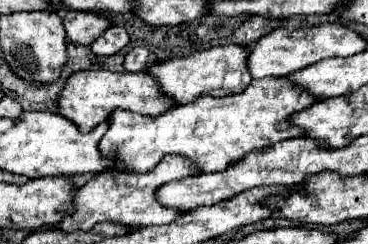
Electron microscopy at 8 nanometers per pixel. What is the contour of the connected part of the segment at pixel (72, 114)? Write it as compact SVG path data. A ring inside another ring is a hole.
M100 69L100 71L80 71L74 73L68 81L66 87L62 89L60 95L60 115L64 115L66 119L70 119L72 123L76 123L80 127L82 133L92 131L98 123L106 121L114 109L124 109L124 111L134 111L134 113L142 113L142 115L162 115L166 111L170 111L176 103L170 101L156 79L152 79L152 75L140 71L140 73L114 73L108 69Z

